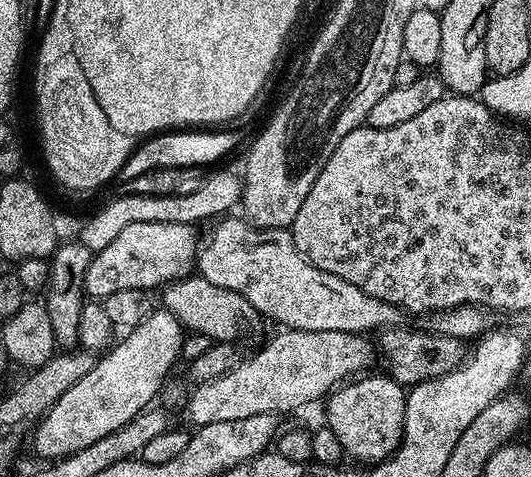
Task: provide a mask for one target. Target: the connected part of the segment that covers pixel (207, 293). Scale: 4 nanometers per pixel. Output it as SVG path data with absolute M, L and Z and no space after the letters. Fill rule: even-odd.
M198 274L186 276L176 280L173 284L163 289L163 307L170 314L174 314L179 323L189 333L201 332L212 342L222 344L236 344L240 340L248 340L260 328L262 317L242 294L234 294L234 290L226 290L226 286L214 286L214 282L206 282ZM192 331L192 332L191 332Z

